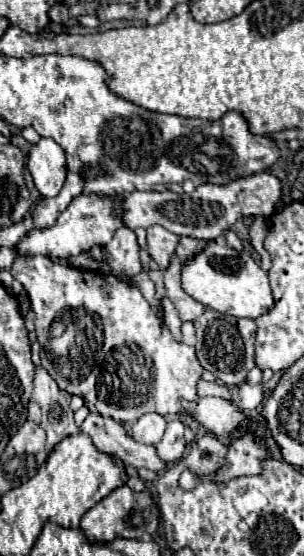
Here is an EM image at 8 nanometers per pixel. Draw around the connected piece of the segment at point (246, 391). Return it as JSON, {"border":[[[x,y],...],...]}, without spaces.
{"border":[[[244,383],[244,387],[240,387],[240,397],[244,399],[244,409],[256,409],[264,399],[264,389],[262,385]]]}

